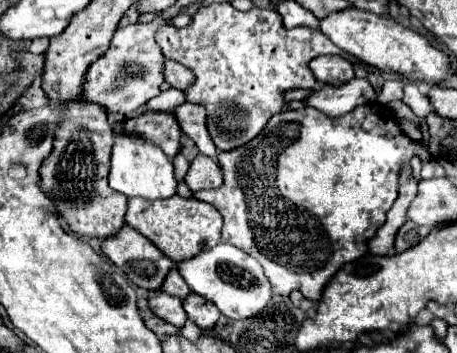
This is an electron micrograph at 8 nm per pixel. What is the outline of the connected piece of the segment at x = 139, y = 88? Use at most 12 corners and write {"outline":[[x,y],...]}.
{"outline":[[165,20],[119,28],[91,64],[87,102],[127,114],[157,96]]}

